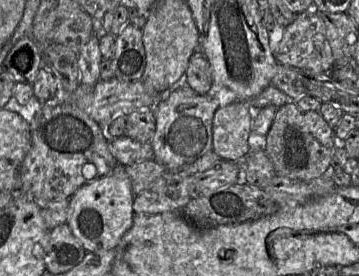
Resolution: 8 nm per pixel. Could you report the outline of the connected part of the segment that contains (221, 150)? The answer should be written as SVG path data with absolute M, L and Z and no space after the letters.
M238 101L219 108L212 125L212 148L221 159L242 161L250 152L252 110L248 102Z

